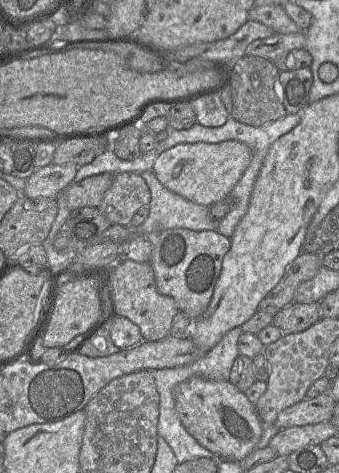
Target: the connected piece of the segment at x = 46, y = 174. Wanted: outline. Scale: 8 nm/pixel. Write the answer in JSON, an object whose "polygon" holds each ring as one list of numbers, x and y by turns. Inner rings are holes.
{"polygon":[[49,164,36,169,26,179,23,195,27,198,55,197,56,199,57,194,72,183,78,168,76,165]]}

